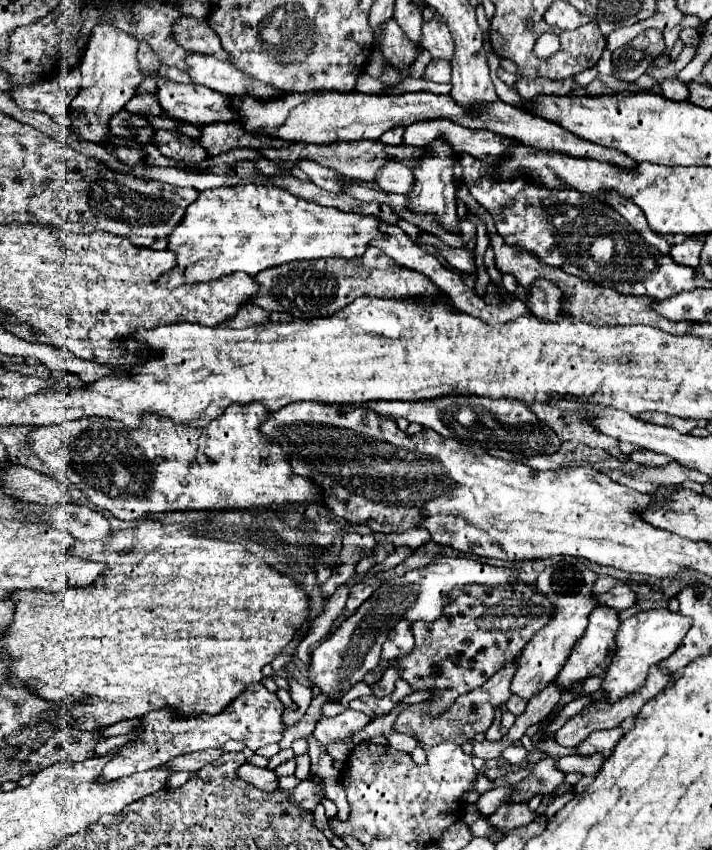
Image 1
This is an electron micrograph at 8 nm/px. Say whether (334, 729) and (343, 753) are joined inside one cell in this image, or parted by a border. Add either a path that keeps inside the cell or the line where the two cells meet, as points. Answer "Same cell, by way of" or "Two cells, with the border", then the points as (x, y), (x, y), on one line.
Two cells, with the border (326, 753), (328, 746), (331, 743), (352, 740)

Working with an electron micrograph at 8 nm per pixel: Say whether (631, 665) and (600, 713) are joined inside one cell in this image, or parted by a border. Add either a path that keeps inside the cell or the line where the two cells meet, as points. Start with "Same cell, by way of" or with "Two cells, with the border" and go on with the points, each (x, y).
Two cells, with the border (605, 700), (609, 702), (618, 702), (620, 699), (622, 699), (624, 695), (637, 691), (646, 682), (649, 670), (653, 668), (654, 665), (659, 665)

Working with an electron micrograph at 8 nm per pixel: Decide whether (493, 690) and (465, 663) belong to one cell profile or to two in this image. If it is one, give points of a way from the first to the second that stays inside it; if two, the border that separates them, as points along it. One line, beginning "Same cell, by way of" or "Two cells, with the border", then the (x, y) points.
Two cells, with the border (452, 706), (458, 700), (458, 697), (478, 689), (479, 686), (485, 685), (486, 681), (489, 681), (497, 672), (501, 672), (509, 664), (515, 663)

